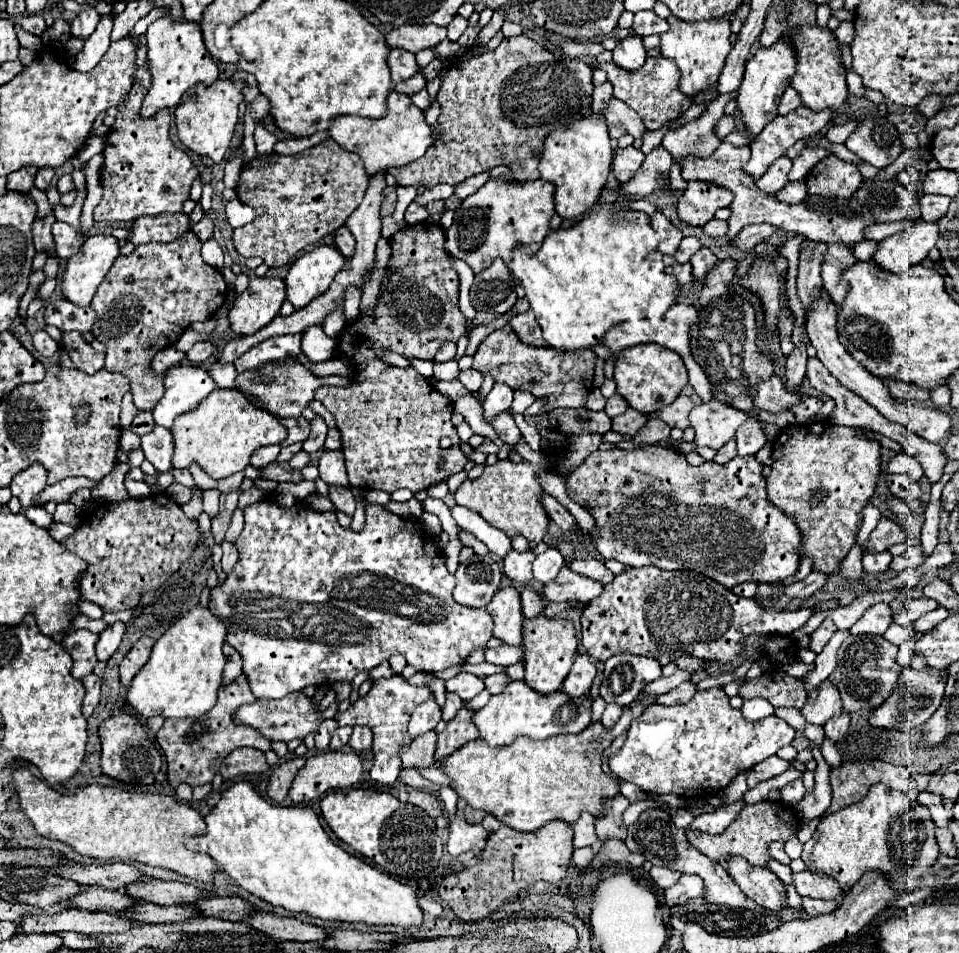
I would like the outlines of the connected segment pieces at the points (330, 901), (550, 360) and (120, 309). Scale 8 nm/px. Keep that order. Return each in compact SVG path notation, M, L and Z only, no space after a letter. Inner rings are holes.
M237 782L229 790L221 794L219 804L205 816L207 834L193 838L185 836L183 844L209 854L241 888L251 892L253 896L269 902L271 906L281 906L295 914L309 914L321 920L341 920L341 922L363 922L367 926L381 926L393 924L401 928L423 924L423 910L417 902L419 894L415 888L401 884L399 880L391 878L389 874L373 868L371 864L363 862L347 854L339 848L327 832L323 830L317 814L309 806L275 806L263 800L253 784Z
M505 324L501 330L489 334L481 344L477 354L473 356L473 368L481 374L491 374L495 382L507 384L511 390L527 390L537 400L545 398L545 406L541 414L551 412L553 408L583 408L585 396L591 390L593 370L595 370L597 354L593 350L585 352L557 352L549 346L535 348L523 344L513 328Z
M187 232L185 236L179 236L177 240L167 244L141 244L129 256L119 256L115 260L109 276L93 296L91 308L93 312L97 312L97 324L93 324L91 332L95 340L99 340L105 346L105 368L109 372L125 374L131 380L131 394L139 410L153 410L165 392L163 374L155 374L151 370L153 356L159 350L173 346L193 322L209 320L225 304L225 300L227 284L223 280L223 274L201 258L201 242L193 232Z

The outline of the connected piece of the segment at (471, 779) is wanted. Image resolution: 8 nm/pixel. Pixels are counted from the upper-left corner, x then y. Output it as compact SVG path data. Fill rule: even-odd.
M655 698L633 702L623 710L621 720L609 732L605 732L601 722L595 722L579 734L551 736L545 740L525 736L503 748L491 748L485 740L477 738L445 758L439 768L453 780L459 798L467 800L473 808L493 814L501 824L519 832L535 832L551 820L563 820L573 826L583 810L601 818L605 814L605 800L619 794L619 782L601 768L603 752L611 746L615 736L627 732L631 720L653 702Z

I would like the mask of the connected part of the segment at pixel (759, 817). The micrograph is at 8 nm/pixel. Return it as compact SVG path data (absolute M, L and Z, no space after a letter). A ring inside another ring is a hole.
M757 802L757 804L747 804L739 816L735 818L735 822L721 834L705 834L699 830L685 830L685 836L689 840L689 844L693 848L697 848L699 852L703 852L705 856L709 856L715 862L725 862L733 856L741 856L745 858L749 864L753 866L767 866L769 862L769 844L773 840L789 840L793 836L793 830L797 826L797 818L791 810L783 812L783 804L781 802Z

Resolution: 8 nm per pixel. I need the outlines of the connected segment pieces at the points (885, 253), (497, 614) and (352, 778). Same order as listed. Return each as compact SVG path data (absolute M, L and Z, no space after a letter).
M915 222L909 230L893 234L877 244L873 262L887 272L901 274L911 266L923 262L937 242L935 222Z
M513 586L501 588L493 600L487 604L493 616L493 636L503 644L521 646L523 640L523 612L519 592Z
M321 752L315 756L309 756L305 766L297 772L291 788L289 788L289 798L293 800L293 804L311 804L315 800L321 800L321 796L333 788L351 788L355 784L359 784L363 778L363 760L359 754L355 752Z

